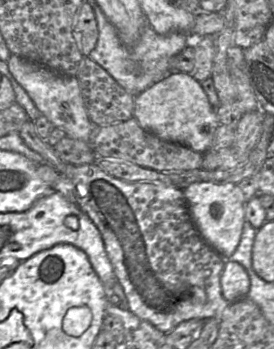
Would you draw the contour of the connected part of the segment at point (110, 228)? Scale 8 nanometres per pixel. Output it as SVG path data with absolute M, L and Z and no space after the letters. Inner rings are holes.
M32 120L25 122L18 134L45 163L74 184L78 207L89 216L102 236L116 281L123 287L127 298L127 309L164 333L191 319L221 319L230 304L222 295L220 283L226 259L200 236L183 190L152 182L126 182L109 175L96 163L80 166L67 163L58 156L53 146L38 136Z

